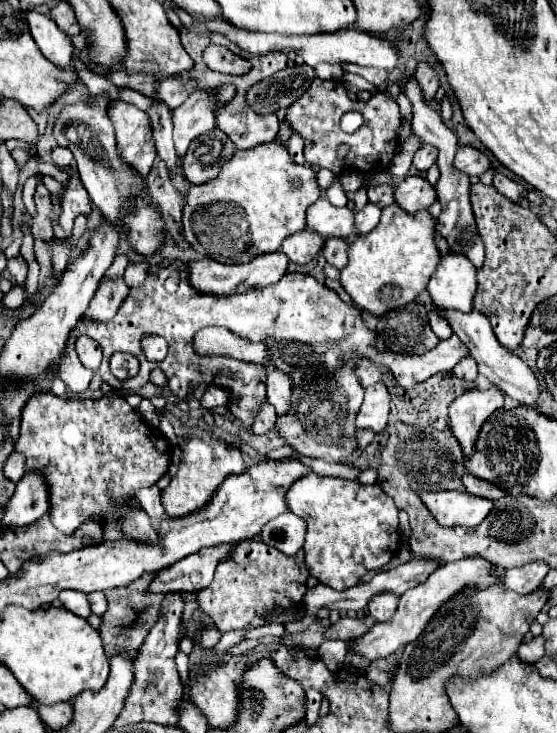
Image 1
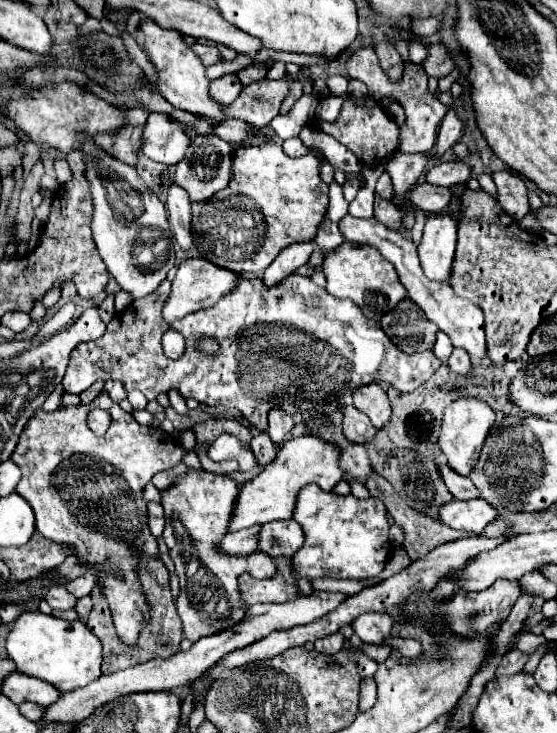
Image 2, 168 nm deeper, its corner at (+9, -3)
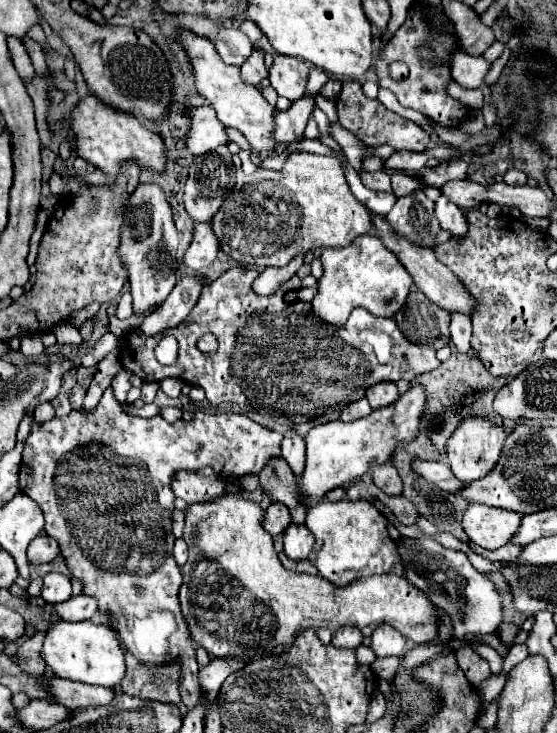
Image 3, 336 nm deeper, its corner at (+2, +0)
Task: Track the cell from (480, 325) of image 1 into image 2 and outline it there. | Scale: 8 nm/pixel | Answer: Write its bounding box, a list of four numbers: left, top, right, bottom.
[339,215,487,359]

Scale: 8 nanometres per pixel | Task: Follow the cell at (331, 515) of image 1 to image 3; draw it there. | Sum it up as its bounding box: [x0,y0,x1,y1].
[306,500,400,588]

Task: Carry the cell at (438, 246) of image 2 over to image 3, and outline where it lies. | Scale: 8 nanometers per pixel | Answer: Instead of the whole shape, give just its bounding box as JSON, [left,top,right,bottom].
[436,194,468,238]

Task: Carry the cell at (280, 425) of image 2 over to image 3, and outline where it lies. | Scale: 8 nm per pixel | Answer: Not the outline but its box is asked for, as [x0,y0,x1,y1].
[282,430,304,476]

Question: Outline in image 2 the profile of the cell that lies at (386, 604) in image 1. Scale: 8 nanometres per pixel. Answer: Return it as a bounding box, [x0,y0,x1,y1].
[351,611,393,643]

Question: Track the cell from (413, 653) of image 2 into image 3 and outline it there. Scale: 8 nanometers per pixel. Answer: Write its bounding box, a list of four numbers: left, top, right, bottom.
[456,646,492,686]

